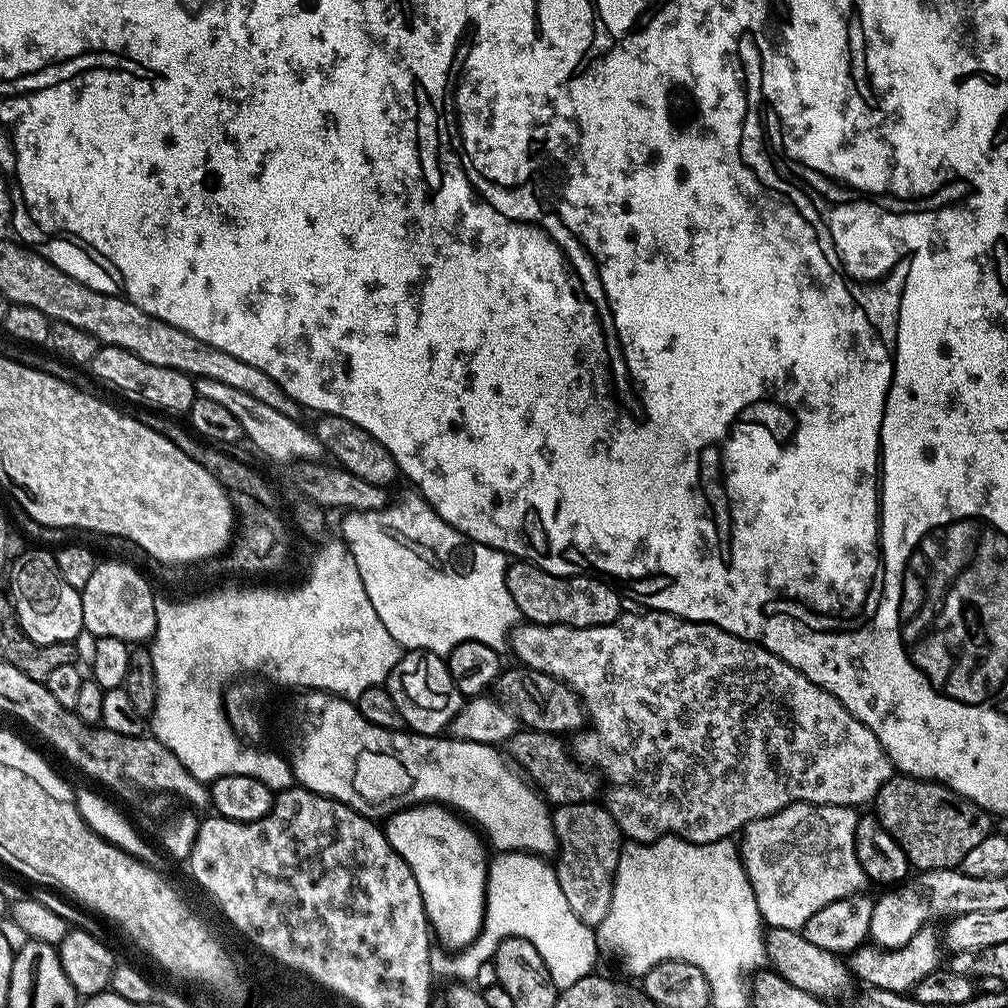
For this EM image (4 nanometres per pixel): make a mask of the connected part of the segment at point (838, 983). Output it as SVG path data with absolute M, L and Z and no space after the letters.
M768 928L764 933L764 954L771 971L786 978L790 986L798 986L798 990L806 990L806 994L814 994L820 1000L835 1002L854 985L847 963L837 953L821 950L819 946L814 946L814 942L806 942L803 931Z

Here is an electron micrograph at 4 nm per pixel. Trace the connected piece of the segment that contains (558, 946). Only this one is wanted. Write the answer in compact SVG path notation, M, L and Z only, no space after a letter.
M501 852L491 857L488 866L488 895L484 901L484 929L478 934L478 938L467 948L457 951L456 956L444 972L456 982L475 981L478 970L483 963L490 963L494 960L498 946L506 938L526 938L526 942L534 942L534 950L542 954L546 962L546 970L550 970L550 978L557 990L566 986L574 986L578 978L586 978L593 975L596 964L596 935L597 933L586 926L574 914L574 910L566 902L562 894L559 880L556 877L555 867L543 856L534 856L531 852Z

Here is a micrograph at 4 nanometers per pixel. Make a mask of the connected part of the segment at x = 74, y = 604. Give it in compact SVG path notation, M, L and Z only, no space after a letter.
M28 548L25 550L24 553L21 554L20 557L17 558L16 561L12 564L12 588L10 587L10 596L11 599L14 601L14 619L18 625L19 631L22 631L26 634L26 638L30 638L32 641L34 641L35 644L41 645L41 644L70 644L73 643L77 638L76 635L81 635L81 633L84 632L84 623L82 622L82 598L80 597L80 589L75 588L74 586L70 586L70 582L66 582L66 578L62 578L62 574L58 574L58 566L56 565L56 557L53 555L51 551L47 552L44 548Z

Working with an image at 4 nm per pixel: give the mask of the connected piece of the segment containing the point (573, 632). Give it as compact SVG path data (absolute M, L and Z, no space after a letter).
M651 610L625 611L612 624L597 628L571 628L561 624L521 623L510 633L510 649L525 668L550 674L570 685L584 703L587 723L590 725L575 733L570 740L570 751L581 764L600 773L606 785L606 807L624 838L638 844L653 844L664 836L680 836L695 844L709 844L735 837L750 822L766 818L791 804L847 804L871 805L878 790L892 775L894 765L878 738L858 718L854 718L838 702L838 698L822 690L810 678L794 670L763 646L738 638L713 624L699 620L684 620L669 612Z

